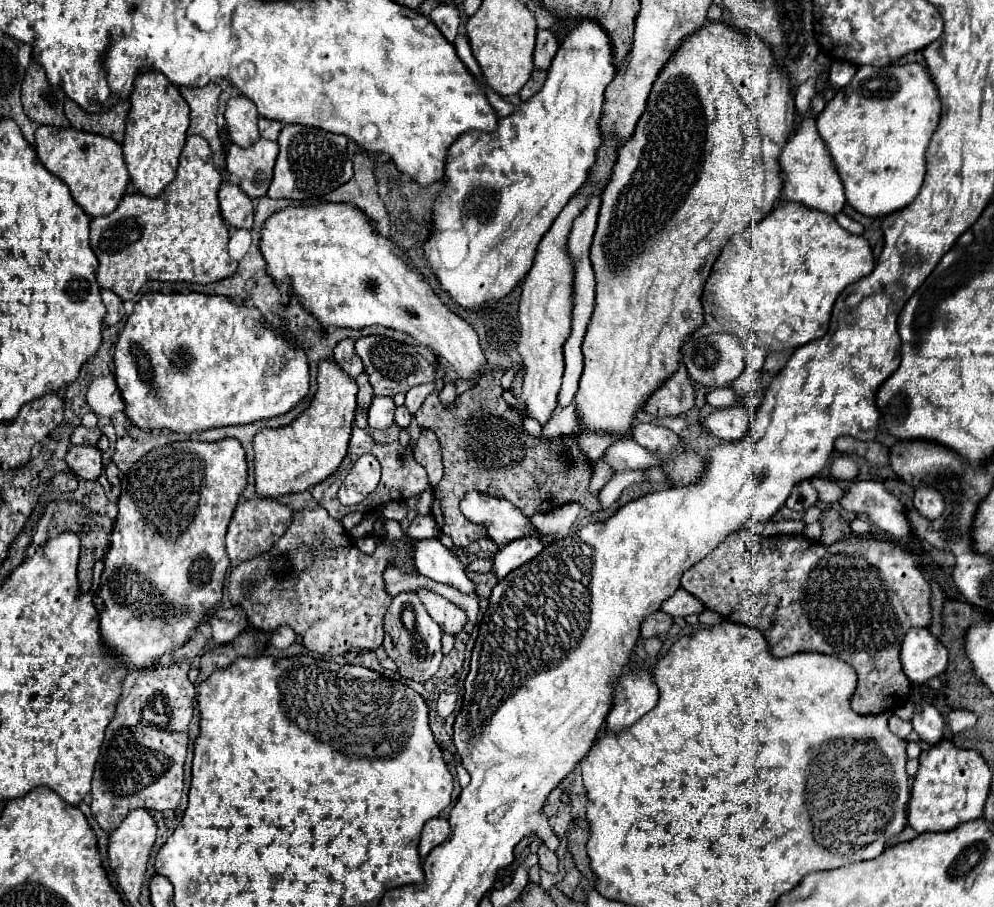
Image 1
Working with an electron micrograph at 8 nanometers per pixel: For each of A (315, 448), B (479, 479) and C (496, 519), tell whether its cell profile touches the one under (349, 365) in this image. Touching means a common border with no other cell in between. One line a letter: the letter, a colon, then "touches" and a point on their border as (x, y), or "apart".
A: touches (343, 370)
B: apart
C: apart

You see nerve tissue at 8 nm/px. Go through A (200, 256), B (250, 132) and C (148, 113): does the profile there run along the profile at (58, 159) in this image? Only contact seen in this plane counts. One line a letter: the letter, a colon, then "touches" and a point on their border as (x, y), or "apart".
A: touches (111, 211)
B: apart
C: touches (125, 162)

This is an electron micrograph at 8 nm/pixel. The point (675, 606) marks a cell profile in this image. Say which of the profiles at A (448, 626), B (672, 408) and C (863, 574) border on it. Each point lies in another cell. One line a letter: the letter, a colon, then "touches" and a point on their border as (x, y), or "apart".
A: apart
B: apart
C: touches (694, 596)

